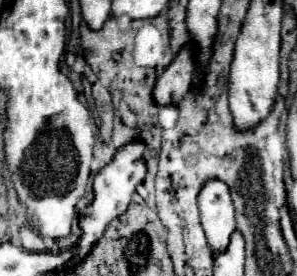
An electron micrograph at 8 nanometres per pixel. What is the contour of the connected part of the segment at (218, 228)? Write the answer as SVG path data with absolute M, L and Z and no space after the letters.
M211 178L203 184L199 196L201 226L207 234L207 242L215 254L225 250L229 236L235 230L235 210L229 194L229 186L219 178Z

